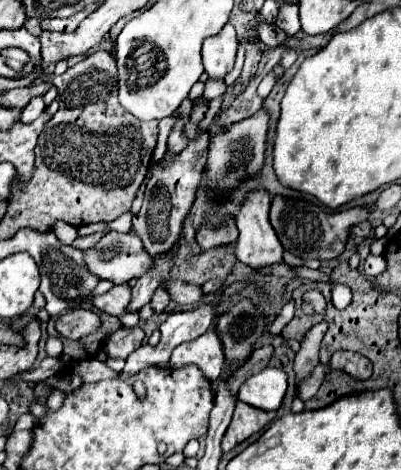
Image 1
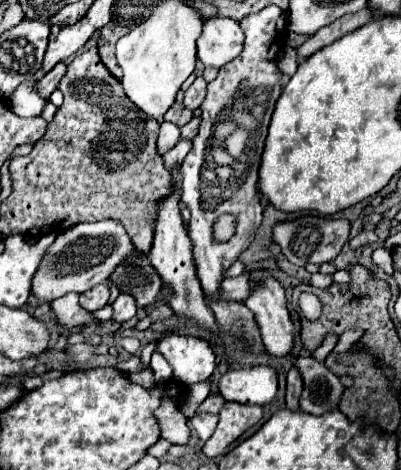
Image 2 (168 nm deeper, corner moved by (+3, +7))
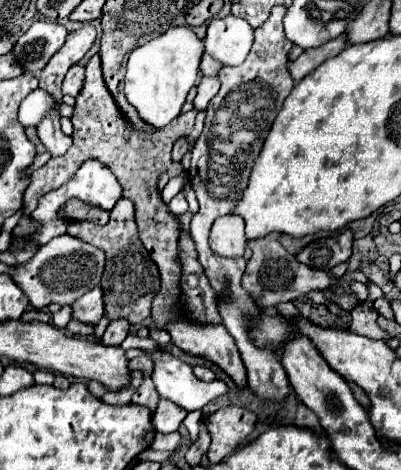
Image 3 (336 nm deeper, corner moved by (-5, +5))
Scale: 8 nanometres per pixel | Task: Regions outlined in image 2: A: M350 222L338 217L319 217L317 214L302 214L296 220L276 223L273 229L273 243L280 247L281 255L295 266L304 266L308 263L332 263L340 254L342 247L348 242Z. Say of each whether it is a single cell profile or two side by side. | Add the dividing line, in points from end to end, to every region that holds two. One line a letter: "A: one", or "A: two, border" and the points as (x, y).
A: one

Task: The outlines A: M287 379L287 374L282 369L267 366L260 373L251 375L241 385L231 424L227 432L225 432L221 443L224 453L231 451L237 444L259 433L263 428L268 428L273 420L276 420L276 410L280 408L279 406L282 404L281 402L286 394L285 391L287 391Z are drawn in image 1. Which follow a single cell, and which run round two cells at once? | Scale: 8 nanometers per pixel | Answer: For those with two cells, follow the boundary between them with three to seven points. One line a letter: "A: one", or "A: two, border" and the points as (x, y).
A: two, border (238, 400), (240, 399), (263, 410), (275, 411)

